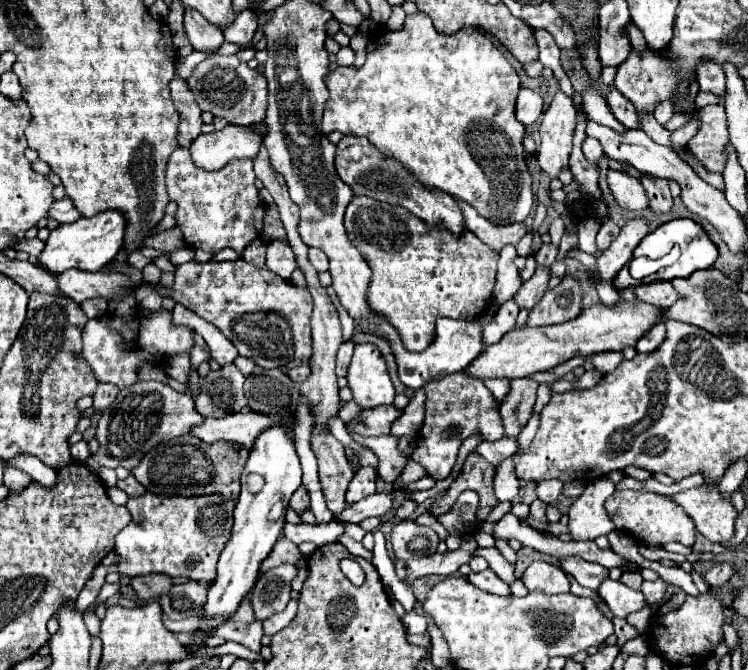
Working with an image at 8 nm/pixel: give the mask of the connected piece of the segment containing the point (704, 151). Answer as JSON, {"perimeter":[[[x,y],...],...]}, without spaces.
{"perimeter":[[[709,105],[695,115],[701,119],[699,133],[687,143],[687,149],[709,169],[721,173],[725,167],[725,145],[729,143],[729,131],[725,123],[725,107]]]}

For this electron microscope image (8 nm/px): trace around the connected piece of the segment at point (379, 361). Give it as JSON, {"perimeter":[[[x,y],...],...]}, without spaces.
{"perimeter":[[[373,343],[355,345],[347,381],[353,391],[353,399],[363,409],[389,405],[395,399],[395,387],[387,371],[385,357]]]}

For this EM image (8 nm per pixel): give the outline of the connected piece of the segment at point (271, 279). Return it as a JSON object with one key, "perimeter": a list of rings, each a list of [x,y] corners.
{"perimeter":[[[245,259],[237,261],[209,261],[209,263],[185,263],[179,265],[175,271],[175,281],[171,285],[169,297],[173,301],[185,305],[201,319],[213,323],[231,343],[237,347],[239,355],[253,359],[263,369],[273,367],[285,367],[289,361],[309,361],[313,355],[313,341],[311,341],[311,295],[307,295],[307,289],[297,289],[289,281],[281,279],[267,267],[257,269],[249,265]]]}

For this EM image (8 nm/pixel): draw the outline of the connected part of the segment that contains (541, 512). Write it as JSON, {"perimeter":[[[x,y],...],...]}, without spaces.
{"perimeter":[[[535,499],[535,501],[531,503],[529,517],[527,517],[527,519],[521,519],[521,523],[529,525],[529,527],[541,531],[541,533],[549,533],[549,523],[547,523],[547,519],[545,519],[545,507],[547,507],[547,505],[545,505],[543,501]]]}

